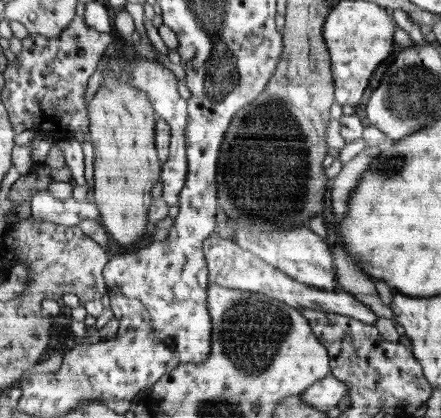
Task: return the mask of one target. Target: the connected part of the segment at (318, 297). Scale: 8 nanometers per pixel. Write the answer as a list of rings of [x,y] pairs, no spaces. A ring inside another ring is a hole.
[[[212,233],[204,242],[205,260],[208,262],[209,281],[222,285],[226,289],[242,289],[242,291],[254,291],[262,295],[270,296],[278,301],[285,302],[286,305],[293,306],[294,309],[314,309],[314,311],[326,311],[326,313],[338,313],[346,317],[358,318],[366,324],[375,325],[378,315],[374,315],[362,301],[356,297],[348,295],[339,290],[323,290],[314,286],[304,285],[296,281],[289,274],[264,261],[261,257],[253,254],[232,241],[219,237],[217,233]]]

